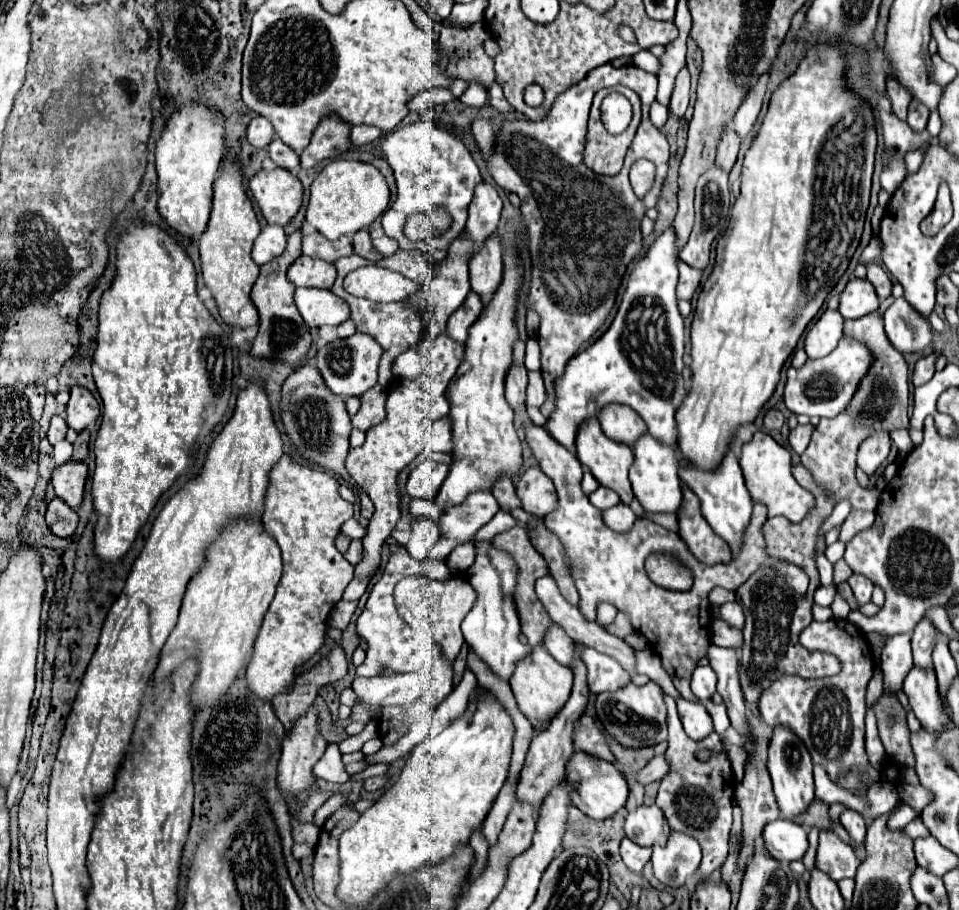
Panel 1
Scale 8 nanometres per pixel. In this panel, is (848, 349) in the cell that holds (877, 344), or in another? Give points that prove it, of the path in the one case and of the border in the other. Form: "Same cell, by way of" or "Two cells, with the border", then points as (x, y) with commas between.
Two cells, with the border (866, 374), (872, 363), (871, 352), (867, 349), (867, 346), (864, 346), (864, 343), (856, 342), (855, 339), (844, 336)

